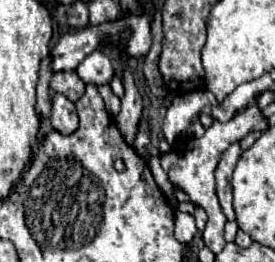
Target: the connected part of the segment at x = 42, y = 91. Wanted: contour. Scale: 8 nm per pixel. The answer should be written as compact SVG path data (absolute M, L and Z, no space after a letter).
M49 57L41 61L39 71L39 85L37 85L37 111L41 117L49 117L51 113L51 97L49 97L49 79L53 71L49 71Z

